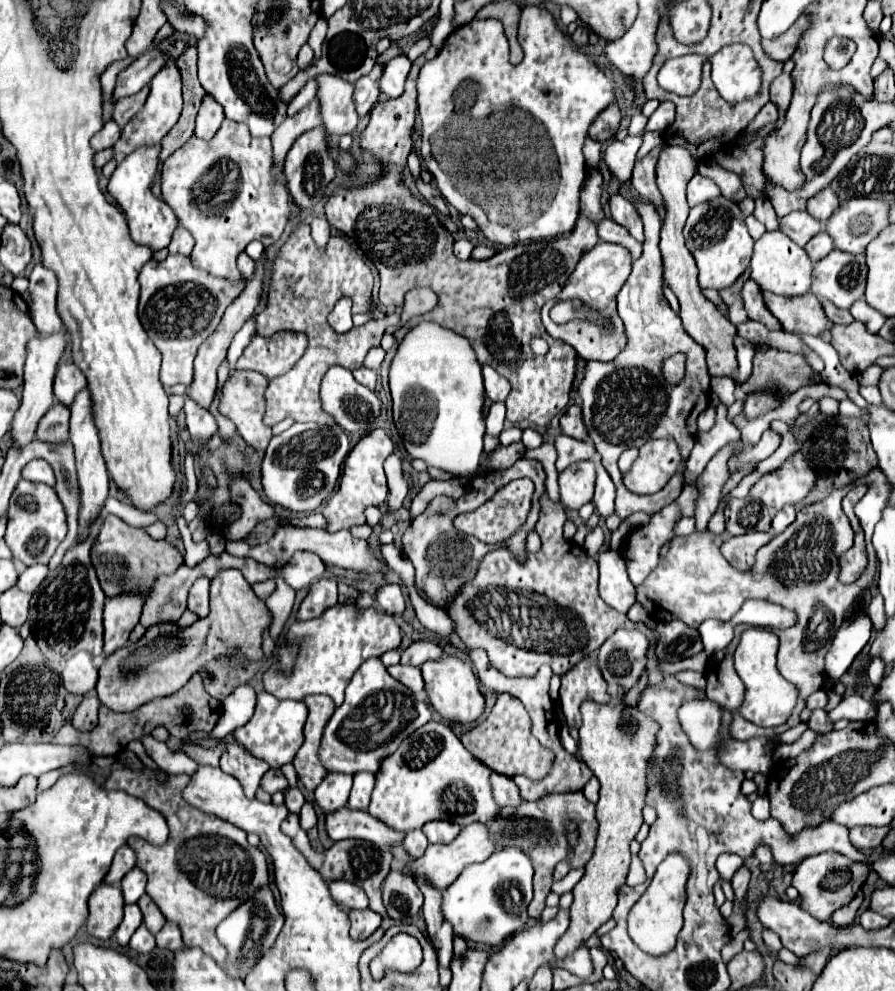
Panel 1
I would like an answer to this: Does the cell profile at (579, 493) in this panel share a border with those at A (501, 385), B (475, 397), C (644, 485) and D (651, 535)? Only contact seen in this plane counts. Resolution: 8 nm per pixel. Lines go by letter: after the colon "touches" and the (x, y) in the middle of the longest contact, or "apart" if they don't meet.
A: apart
B: apart
C: apart
D: apart

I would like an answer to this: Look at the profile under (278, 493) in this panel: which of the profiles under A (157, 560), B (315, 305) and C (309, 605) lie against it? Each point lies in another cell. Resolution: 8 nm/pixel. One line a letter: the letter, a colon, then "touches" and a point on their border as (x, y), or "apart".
A: apart
B: touches (314, 422)
C: apart

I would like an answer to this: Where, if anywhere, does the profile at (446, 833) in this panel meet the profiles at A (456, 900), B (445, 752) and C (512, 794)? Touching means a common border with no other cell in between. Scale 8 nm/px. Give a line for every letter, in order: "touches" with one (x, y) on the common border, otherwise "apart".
A: apart
B: touches (442, 819)
C: apart

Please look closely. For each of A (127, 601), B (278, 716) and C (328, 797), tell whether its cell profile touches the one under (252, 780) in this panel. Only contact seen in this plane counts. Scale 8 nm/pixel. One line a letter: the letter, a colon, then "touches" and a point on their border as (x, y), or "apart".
A: apart
B: touches (251, 752)
C: apart

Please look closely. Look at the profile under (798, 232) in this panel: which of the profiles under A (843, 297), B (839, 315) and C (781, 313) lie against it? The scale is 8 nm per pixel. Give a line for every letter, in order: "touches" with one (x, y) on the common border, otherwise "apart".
A: apart
B: apart
C: apart

